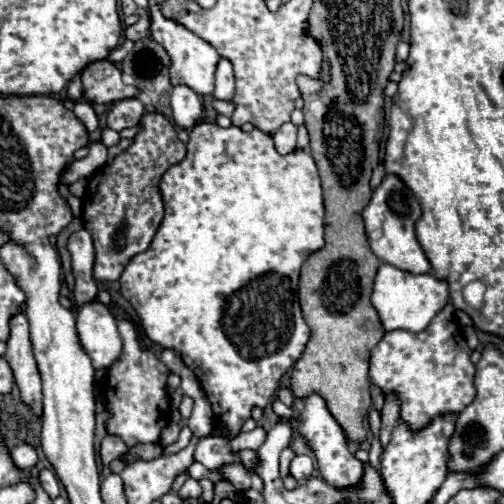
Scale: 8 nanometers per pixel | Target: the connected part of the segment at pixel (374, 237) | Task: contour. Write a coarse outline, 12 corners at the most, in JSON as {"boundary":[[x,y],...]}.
{"boundary":[[398,176],[374,190],[362,218],[372,252],[428,274],[414,224],[422,210]]}

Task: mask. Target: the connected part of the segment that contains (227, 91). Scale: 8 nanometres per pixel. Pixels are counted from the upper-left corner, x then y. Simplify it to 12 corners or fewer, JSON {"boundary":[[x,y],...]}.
{"boundary":[[222,58],[216,70],[214,98],[232,100],[234,72]]}

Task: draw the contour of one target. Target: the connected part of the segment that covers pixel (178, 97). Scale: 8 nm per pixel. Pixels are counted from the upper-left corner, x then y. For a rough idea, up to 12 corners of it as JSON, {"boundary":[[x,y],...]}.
{"boundary":[[188,86],[172,90],[174,124],[192,130],[202,102]]}

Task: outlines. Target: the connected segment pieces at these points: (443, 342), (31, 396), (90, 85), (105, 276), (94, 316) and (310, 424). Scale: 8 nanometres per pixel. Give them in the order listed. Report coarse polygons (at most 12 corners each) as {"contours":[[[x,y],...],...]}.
{"contours":[[[446,304],[418,334],[384,334],[370,380],[424,428],[476,396]],[[10,320],[8,364],[22,402],[42,416],[28,320]],[[110,60],[82,70],[84,98],[112,104],[136,98]],[[162,114],[88,180],[96,280],[118,280],[164,218],[186,144]],[[100,302],[76,310],[76,332],[94,370],[122,352],[116,320]],[[320,394],[304,400],[298,434],[322,478],[358,486],[362,462]]]}

